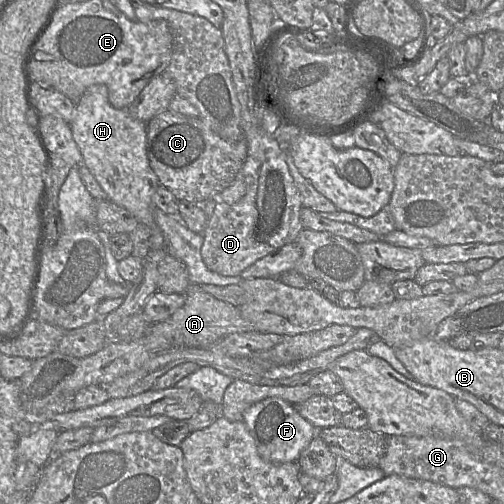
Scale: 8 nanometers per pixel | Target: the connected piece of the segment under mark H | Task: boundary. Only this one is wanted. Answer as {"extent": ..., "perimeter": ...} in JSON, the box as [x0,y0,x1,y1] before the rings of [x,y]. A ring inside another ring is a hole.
{"extent":[70,84,165,251],"perimeter":[[[97,84],[89,87],[79,102],[75,105],[73,118],[70,122],[72,137],[77,144],[83,164],[94,176],[107,199],[129,211],[138,221],[152,229],[150,251],[165,247],[165,237],[154,221],[153,195],[160,185],[159,180],[149,165],[146,152],[146,122],[129,115],[127,109],[114,108],[108,100],[108,90],[105,85]]]}

